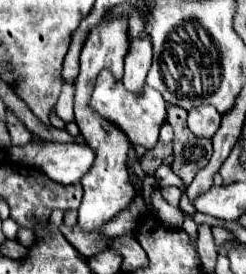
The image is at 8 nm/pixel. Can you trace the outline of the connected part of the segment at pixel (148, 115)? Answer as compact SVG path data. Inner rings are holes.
M102 70L98 80L96 80L96 88L94 94L90 98L88 104L96 114L100 114L102 118L106 118L108 122L112 122L118 130L122 130L126 134L126 138L138 146L142 144L144 148L154 148L158 142L158 130L166 120L166 102L162 98L162 94L158 94L158 90L150 88L148 84L144 84L140 94L130 94L122 80L114 78L114 74L110 70Z

